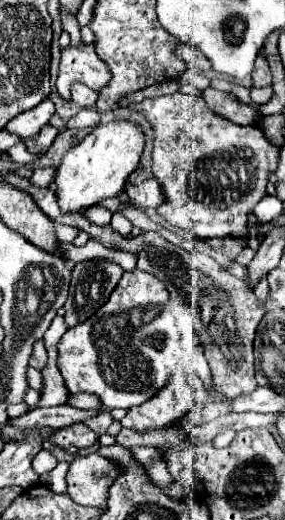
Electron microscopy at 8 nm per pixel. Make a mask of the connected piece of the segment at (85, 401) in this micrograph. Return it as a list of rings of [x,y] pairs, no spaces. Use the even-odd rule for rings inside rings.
[[[78,393],[78,395],[72,395],[70,399],[68,399],[68,403],[70,405],[74,405],[74,407],[78,407],[78,409],[100,409],[100,407],[104,407],[102,405],[102,401],[100,401],[100,397],[98,395],[94,395],[94,393]]]

